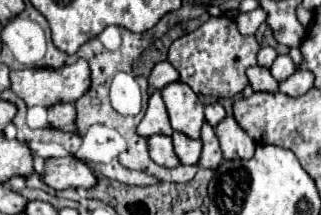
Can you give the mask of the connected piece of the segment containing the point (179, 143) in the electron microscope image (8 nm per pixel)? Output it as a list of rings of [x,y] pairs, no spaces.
[[[174,132],[172,140],[174,140],[176,156],[180,158],[182,164],[186,164],[186,166],[198,164],[200,154],[202,154],[202,140],[192,140],[182,132]]]

